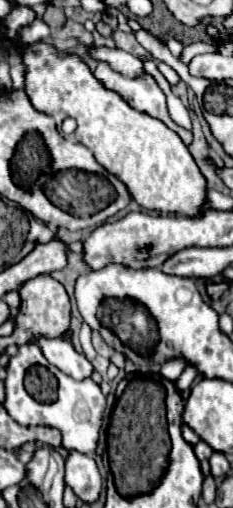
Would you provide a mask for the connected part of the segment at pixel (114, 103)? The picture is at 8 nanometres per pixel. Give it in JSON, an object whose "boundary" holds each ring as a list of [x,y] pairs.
{"boundary":[[[35,42],[33,46],[29,46],[29,50],[23,52],[23,62],[27,66],[25,92],[31,104],[37,110],[57,118],[59,122],[63,118],[75,118],[77,120],[75,140],[87,146],[93,152],[95,160],[127,186],[131,198],[141,208],[161,214],[177,214],[177,216],[191,216],[191,218],[201,216],[203,204],[207,200],[207,180],[201,174],[199,166],[195,164],[183,140],[173,130],[169,130],[161,120],[133,110],[119,94],[99,84],[93,72],[87,68],[87,64],[83,64],[77,56],[61,56],[53,46]]]}

